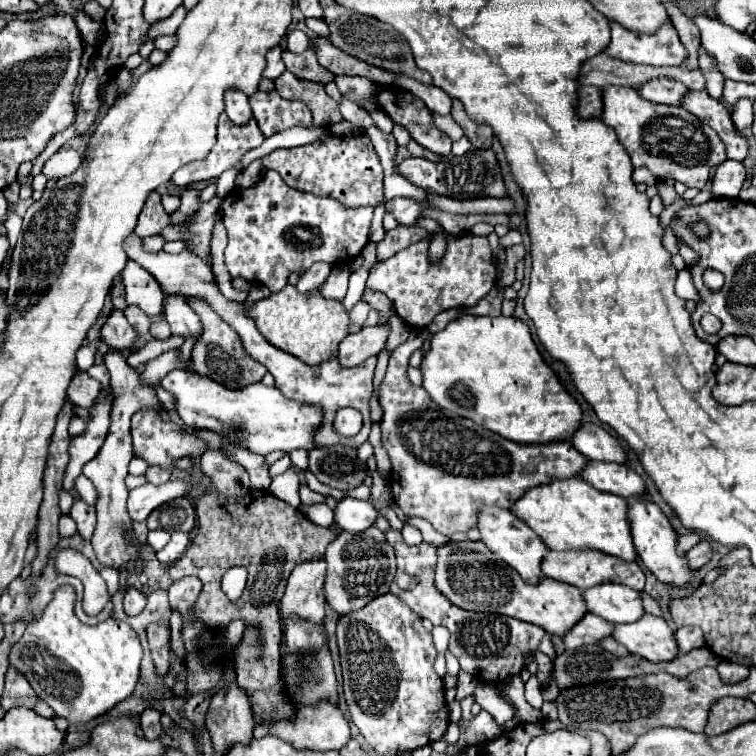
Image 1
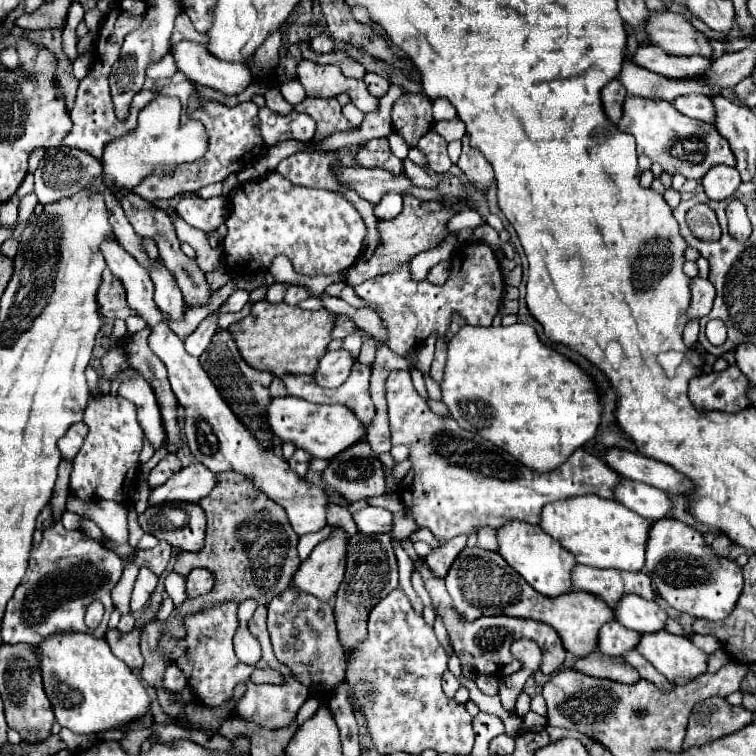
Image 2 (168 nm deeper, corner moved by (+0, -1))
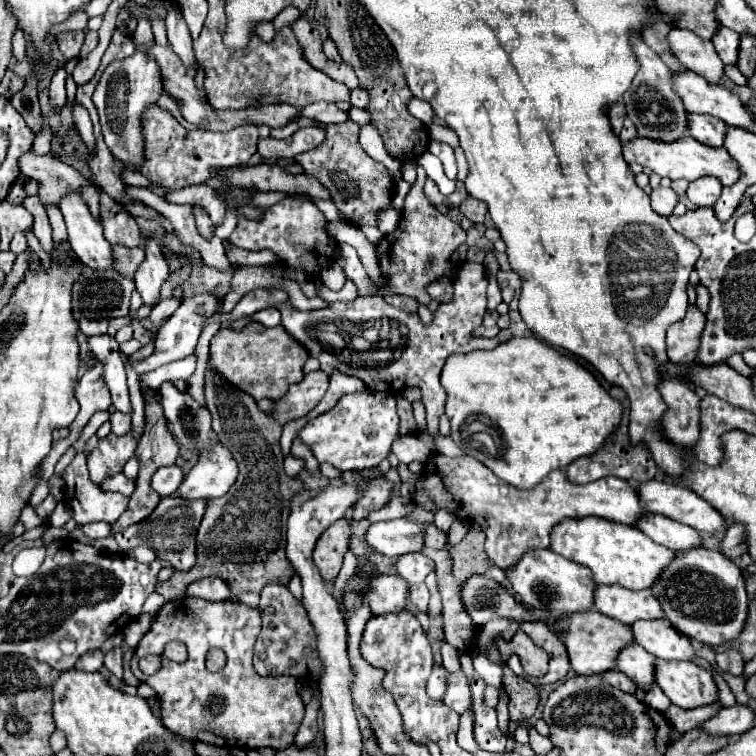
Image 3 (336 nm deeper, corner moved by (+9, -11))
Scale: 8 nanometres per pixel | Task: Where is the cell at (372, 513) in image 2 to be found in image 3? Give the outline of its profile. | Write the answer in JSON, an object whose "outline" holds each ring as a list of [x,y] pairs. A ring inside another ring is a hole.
{"outline":[[[406,517],[394,521],[378,521],[368,527],[366,543],[382,555],[400,557],[404,553],[422,549],[422,529],[422,523],[414,523]]]}

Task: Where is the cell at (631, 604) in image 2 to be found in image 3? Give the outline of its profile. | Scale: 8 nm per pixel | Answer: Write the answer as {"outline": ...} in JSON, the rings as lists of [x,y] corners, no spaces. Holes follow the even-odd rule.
{"outline":[[[638,619],[630,625],[630,631],[638,645],[660,659],[690,661],[694,657],[688,637],[680,635],[680,631],[674,631],[668,619]]]}

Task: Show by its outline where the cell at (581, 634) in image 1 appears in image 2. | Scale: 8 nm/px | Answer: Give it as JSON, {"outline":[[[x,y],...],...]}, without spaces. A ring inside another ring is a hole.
{"outline":[[[609,621],[599,633],[599,651],[613,657],[625,655],[637,647],[637,641],[641,641],[641,633],[625,629],[619,621]]]}

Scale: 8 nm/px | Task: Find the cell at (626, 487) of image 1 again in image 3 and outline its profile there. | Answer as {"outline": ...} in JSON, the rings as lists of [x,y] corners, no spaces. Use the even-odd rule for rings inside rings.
{"outline":[[[646,513],[636,521],[636,529],[640,529],[644,535],[648,535],[652,541],[672,549],[672,551],[684,551],[692,547],[700,547],[702,539],[696,529],[682,525],[674,519],[666,519],[658,513]]]}

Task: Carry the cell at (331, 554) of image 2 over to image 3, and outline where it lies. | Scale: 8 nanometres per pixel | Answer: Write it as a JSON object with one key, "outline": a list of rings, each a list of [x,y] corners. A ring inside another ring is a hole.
{"outline":[[[344,519],[336,521],[330,525],[318,539],[314,547],[314,565],[320,569],[320,575],[324,583],[334,583],[340,567],[342,567],[342,557],[348,549],[348,539],[350,539],[350,527]]]}

